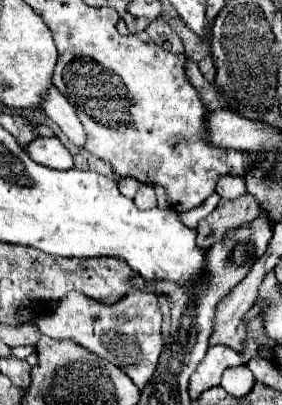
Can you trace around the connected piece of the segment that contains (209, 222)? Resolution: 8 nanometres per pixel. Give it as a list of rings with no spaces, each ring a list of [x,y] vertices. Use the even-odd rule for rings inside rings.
[[[248,192],[236,200],[222,198],[216,210],[198,222],[198,244],[202,244],[202,248],[210,248],[214,242],[222,240],[228,230],[242,226],[244,222],[252,222],[258,212],[260,206]]]

